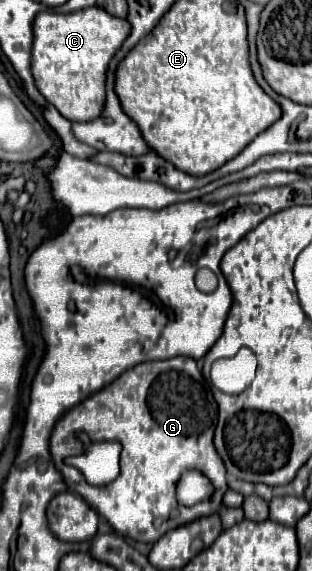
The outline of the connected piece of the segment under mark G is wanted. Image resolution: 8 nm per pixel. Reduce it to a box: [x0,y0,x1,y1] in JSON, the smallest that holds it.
[49,356,227,544]

